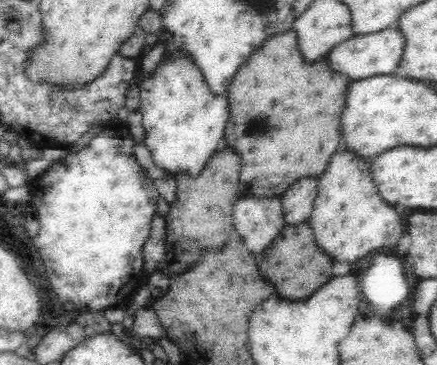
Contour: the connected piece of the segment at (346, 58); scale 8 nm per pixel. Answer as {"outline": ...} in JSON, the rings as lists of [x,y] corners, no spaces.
{"outline":[[[394,27],[376,34],[368,34],[368,36],[352,36],[330,50],[325,58],[326,66],[331,74],[341,74],[348,79],[349,83],[369,80],[395,72],[402,47],[403,40]]]}

